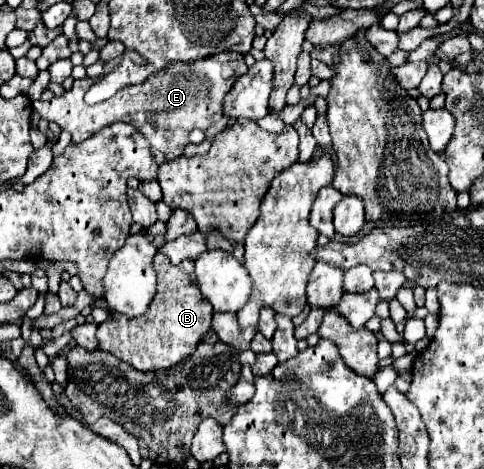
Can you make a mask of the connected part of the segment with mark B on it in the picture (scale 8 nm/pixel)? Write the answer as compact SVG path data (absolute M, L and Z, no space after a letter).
M156 254L154 270L158 276L158 290L146 314L138 318L126 318L118 312L110 312L108 318L98 326L96 334L100 350L114 354L142 372L166 370L190 356L208 332L214 314L210 302L204 300L202 292L198 290L194 262L190 258L182 260L178 266L172 266L164 254Z

